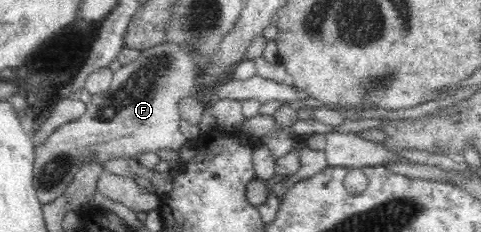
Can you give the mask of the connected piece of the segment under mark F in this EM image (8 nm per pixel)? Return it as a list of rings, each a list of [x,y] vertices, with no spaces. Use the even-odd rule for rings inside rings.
[[[162,42],[157,46],[153,46],[153,48],[149,48],[149,50],[141,51],[137,59],[127,65],[121,66],[119,70],[114,72],[109,89],[106,92],[92,95],[91,101],[86,106],[86,113],[79,121],[73,121],[57,128],[34,149],[33,187],[35,187],[35,194],[37,195],[39,202],[41,202],[42,205],[46,205],[52,200],[55,200],[58,196],[63,195],[67,185],[71,184],[71,180],[73,180],[75,174],[79,172],[79,169],[81,169],[86,163],[89,163],[92,159],[97,159],[97,163],[99,163],[99,165],[105,165],[105,162],[111,159],[139,159],[142,154],[147,152],[155,153],[157,150],[163,150],[163,148],[179,151],[183,144],[185,144],[186,139],[180,130],[180,121],[182,119],[180,118],[180,104],[178,103],[182,99],[185,99],[186,96],[197,96],[197,79],[199,78],[200,70],[201,68],[198,68],[198,66],[190,60],[190,52],[188,52],[184,46],[177,46],[175,44],[168,44],[165,42]]]

